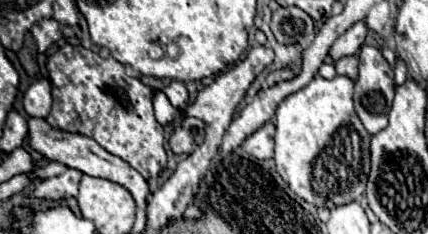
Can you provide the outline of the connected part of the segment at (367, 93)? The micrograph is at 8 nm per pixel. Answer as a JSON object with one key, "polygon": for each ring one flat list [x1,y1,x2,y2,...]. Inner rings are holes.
{"polygon":[[361,46,359,52,359,76,355,80,355,110,363,122,363,126,367,128,369,134,379,132,381,128,385,128,387,124,387,116,389,116,389,104,393,102,393,68,389,66,389,62,383,58,383,54,373,48,373,46]]}

